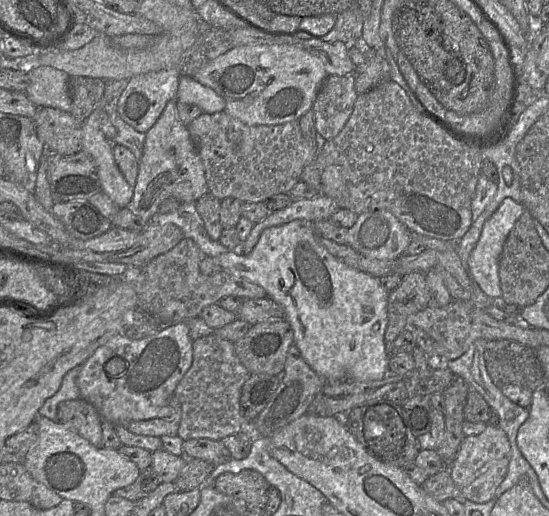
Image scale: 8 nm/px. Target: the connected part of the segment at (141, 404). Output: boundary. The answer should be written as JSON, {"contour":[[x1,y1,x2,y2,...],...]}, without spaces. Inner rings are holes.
{"contour":[[186,322,176,323,141,340,115,335,82,364,76,378,80,398,92,404,104,421,115,426,126,428,133,421,167,417,168,400,192,364,192,342],[112,358,119,363,124,361,124,371,117,377,105,372,105,363]]}

